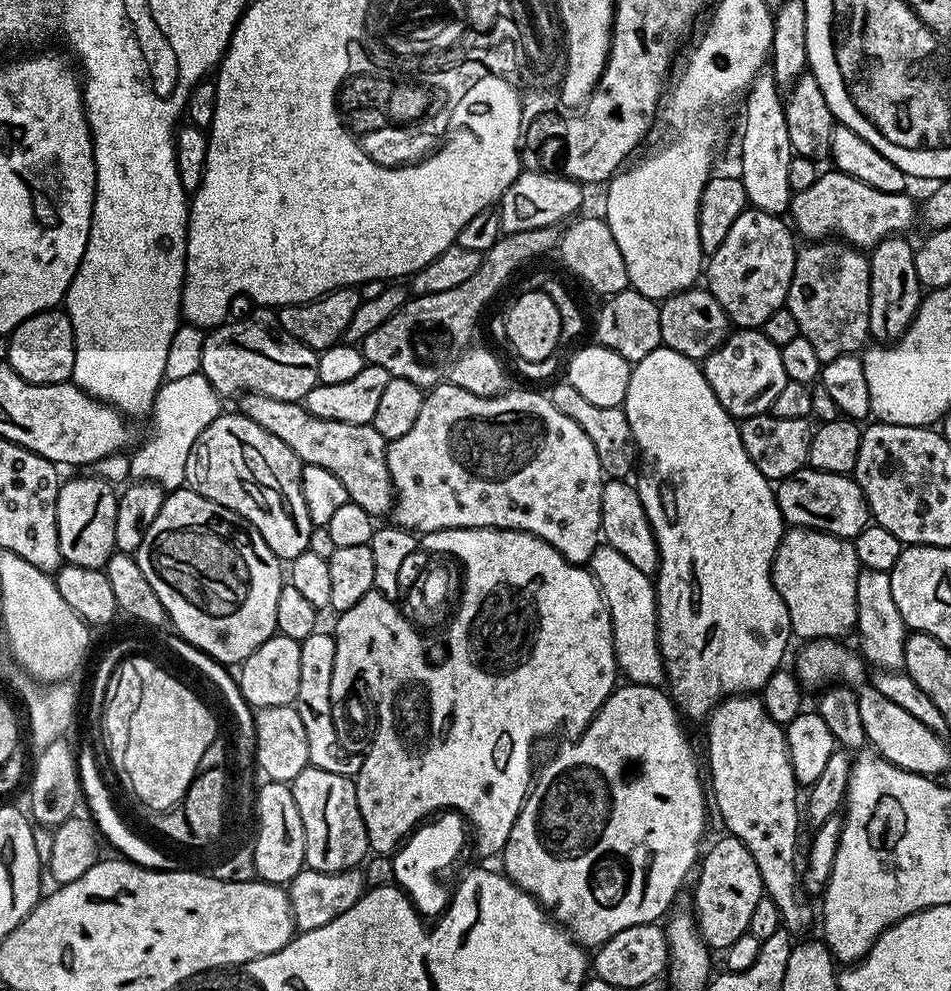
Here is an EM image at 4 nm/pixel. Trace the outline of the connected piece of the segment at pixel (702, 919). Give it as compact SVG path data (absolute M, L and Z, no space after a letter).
M727 834L721 836L721 840L713 842L709 852L707 849L703 853L695 873L696 925L712 950L727 950L731 944L738 942L738 938L742 938L750 926L754 906L766 895L762 874L758 874L758 862L754 862L754 854L750 854L750 850L746 850L738 838Z

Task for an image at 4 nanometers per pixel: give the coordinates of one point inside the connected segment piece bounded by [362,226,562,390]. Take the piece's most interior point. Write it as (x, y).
(419, 343)

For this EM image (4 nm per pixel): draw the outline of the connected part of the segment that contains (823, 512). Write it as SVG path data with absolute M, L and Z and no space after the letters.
M805 466L779 481L774 491L780 514L789 525L813 528L852 540L870 523L868 503L851 475L823 472Z

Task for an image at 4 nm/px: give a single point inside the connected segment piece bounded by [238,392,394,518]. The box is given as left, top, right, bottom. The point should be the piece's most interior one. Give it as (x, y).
(355, 453)

